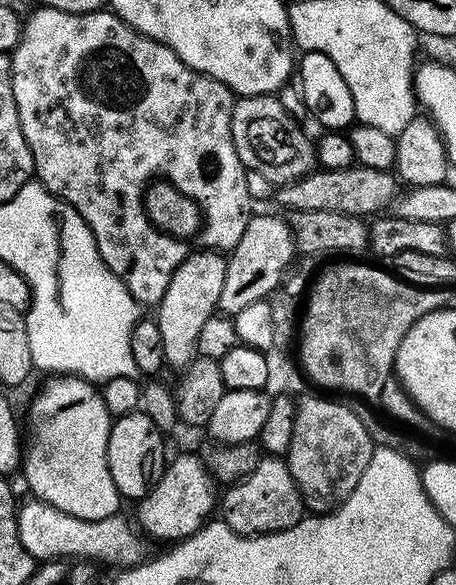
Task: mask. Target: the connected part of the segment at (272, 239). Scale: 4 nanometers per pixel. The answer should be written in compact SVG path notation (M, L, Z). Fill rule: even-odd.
M253 215L242 238L227 257L228 269L222 282L219 311L225 316L237 317L246 306L267 301L272 293L284 283L286 273L293 267L292 255L298 249L289 221L276 216Z

